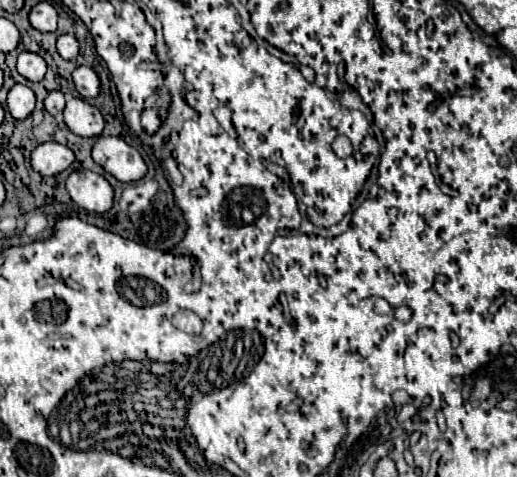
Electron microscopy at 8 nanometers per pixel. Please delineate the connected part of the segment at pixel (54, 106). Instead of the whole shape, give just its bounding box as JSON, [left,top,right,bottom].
[44,91,66,119]

